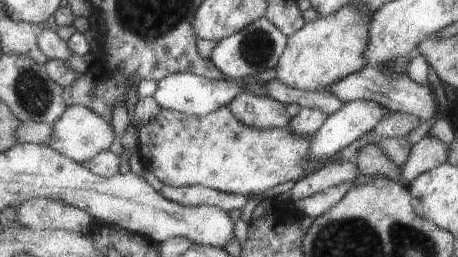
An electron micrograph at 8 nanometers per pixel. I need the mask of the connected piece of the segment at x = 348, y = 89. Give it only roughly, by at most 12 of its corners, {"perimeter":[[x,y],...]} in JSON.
{"perimeter":[[366,65],[326,91],[434,118],[430,84]]}

